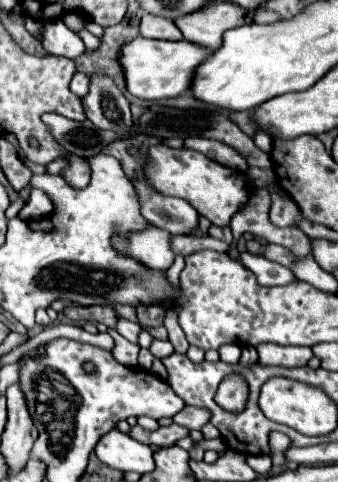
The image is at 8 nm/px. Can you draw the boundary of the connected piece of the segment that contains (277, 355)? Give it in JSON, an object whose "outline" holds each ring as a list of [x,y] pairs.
{"outline":[[[259,344],[259,364],[261,366],[283,366],[283,368],[301,368],[311,358],[313,352],[309,346],[277,346],[277,344]]]}

